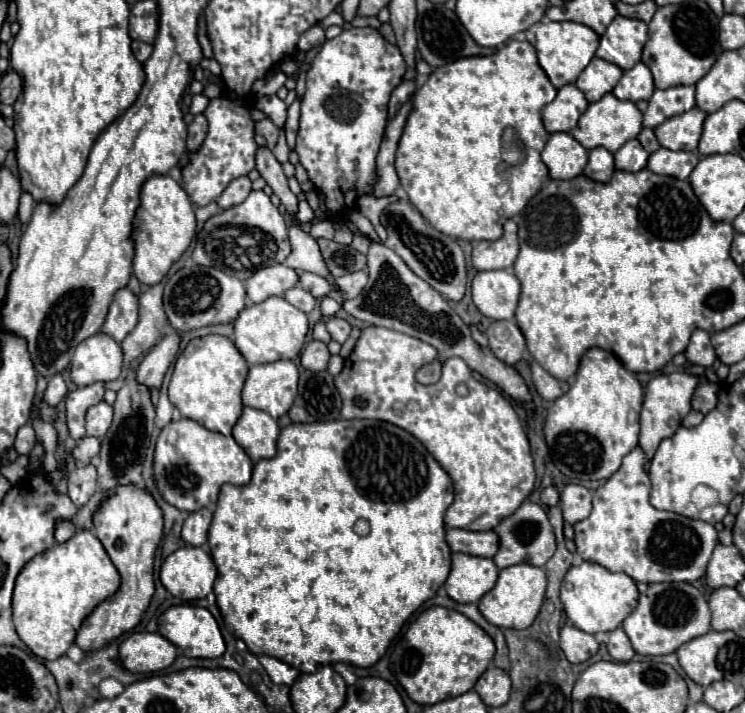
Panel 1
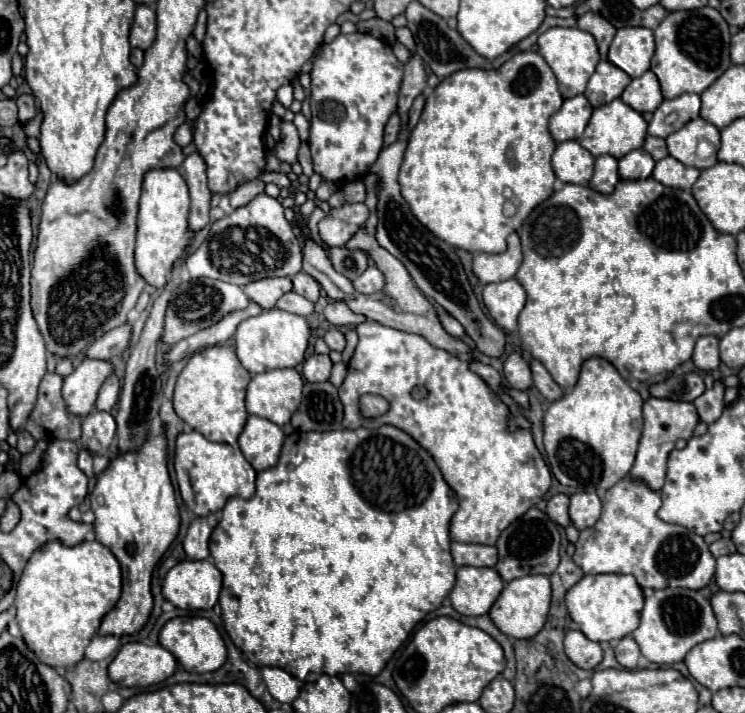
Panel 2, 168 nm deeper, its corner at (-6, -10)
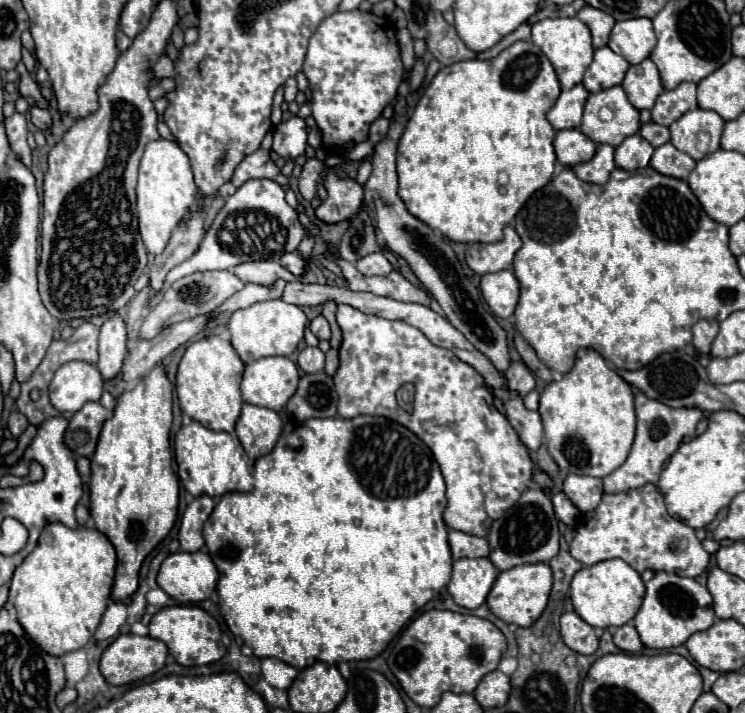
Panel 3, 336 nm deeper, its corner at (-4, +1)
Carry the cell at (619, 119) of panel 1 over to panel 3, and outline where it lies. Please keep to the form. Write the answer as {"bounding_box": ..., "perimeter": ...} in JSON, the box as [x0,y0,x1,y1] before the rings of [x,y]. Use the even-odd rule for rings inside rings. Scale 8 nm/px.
{"bounding_box":[580,85,640,147],"perimeter":[[[620,85],[592,93],[586,101],[580,131],[594,143],[618,147],[640,129],[640,111],[628,101]]]}

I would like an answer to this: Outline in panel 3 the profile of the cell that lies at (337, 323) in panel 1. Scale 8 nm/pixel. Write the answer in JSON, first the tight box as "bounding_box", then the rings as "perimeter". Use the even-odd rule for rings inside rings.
{"bounding_box":[310,315,332,339],"perimeter":[[[318,315],[318,317],[310,323],[310,329],[312,329],[312,333],[314,333],[318,339],[330,339],[330,335],[332,335],[330,325],[328,325],[326,317],[322,317],[322,315]]]}

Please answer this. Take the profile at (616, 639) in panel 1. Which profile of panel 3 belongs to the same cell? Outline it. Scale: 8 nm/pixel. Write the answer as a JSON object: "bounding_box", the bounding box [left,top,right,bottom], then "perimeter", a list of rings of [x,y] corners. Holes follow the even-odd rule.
{"bounding_box":[614,623,642,653],"perimeter":[[[626,623],[614,631],[614,645],[626,653],[638,653],[642,649],[642,641],[632,623]]]}

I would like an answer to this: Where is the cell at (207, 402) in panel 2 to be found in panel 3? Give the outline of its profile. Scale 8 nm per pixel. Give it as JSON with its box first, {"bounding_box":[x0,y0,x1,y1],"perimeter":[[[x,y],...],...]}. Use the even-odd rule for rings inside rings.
{"bounding_box":[176,335,244,435],"perimeter":[[[208,335],[194,341],[186,349],[176,373],[176,393],[182,413],[212,431],[226,431],[234,435],[234,425],[240,417],[240,409],[244,403],[240,395],[242,373],[244,363],[238,357],[236,349],[230,345],[230,341],[224,341],[218,335]]]}

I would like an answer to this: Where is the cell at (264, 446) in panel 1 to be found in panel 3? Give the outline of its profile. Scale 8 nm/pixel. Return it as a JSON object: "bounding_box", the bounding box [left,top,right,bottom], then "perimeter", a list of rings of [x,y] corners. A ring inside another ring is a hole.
{"bounding_box":[236,403,282,459],"perimeter":[[[250,403],[242,405],[242,415],[236,423],[236,435],[246,449],[250,459],[258,459],[270,453],[282,431],[282,419],[276,411],[256,407]]]}

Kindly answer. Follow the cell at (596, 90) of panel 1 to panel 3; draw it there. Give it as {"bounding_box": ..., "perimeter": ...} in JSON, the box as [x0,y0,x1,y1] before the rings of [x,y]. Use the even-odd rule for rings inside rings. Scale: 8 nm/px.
{"bounding_box":[582,47,630,93],"perimeter":[[[600,47],[594,51],[594,61],[586,69],[582,85],[586,85],[590,93],[620,85],[628,67],[630,65],[622,55],[616,55],[610,47]]]}

